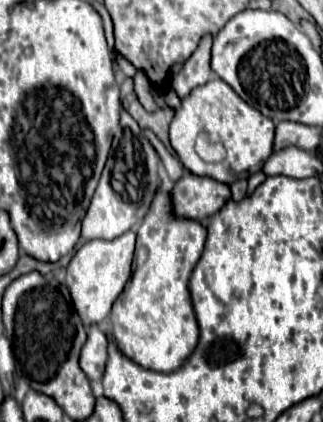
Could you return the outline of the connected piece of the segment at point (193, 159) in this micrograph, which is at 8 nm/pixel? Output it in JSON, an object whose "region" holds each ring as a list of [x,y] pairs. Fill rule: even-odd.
{"region":[[[211,78],[207,84],[197,86],[189,96],[185,96],[181,100],[181,106],[175,110],[173,122],[169,126],[169,140],[181,164],[195,176],[207,176],[223,184],[233,184],[237,178],[241,178],[241,174],[261,168],[273,154],[273,138],[275,122],[241,100],[231,90],[231,86],[219,78]],[[201,132],[205,132],[211,142],[221,142],[225,146],[227,156],[221,162],[207,164],[197,156],[195,140]]]}

